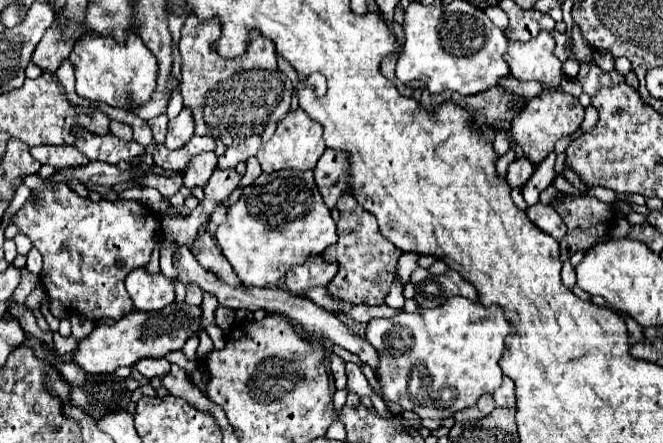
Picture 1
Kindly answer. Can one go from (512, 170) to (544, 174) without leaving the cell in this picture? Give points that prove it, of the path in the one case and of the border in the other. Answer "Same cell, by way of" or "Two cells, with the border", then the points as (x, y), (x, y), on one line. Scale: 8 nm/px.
Two cells, with the border (522, 188), (522, 186), (525, 186), (525, 183), (529, 181), (529, 179), (531, 179), (531, 177), (533, 176), (536, 166)

